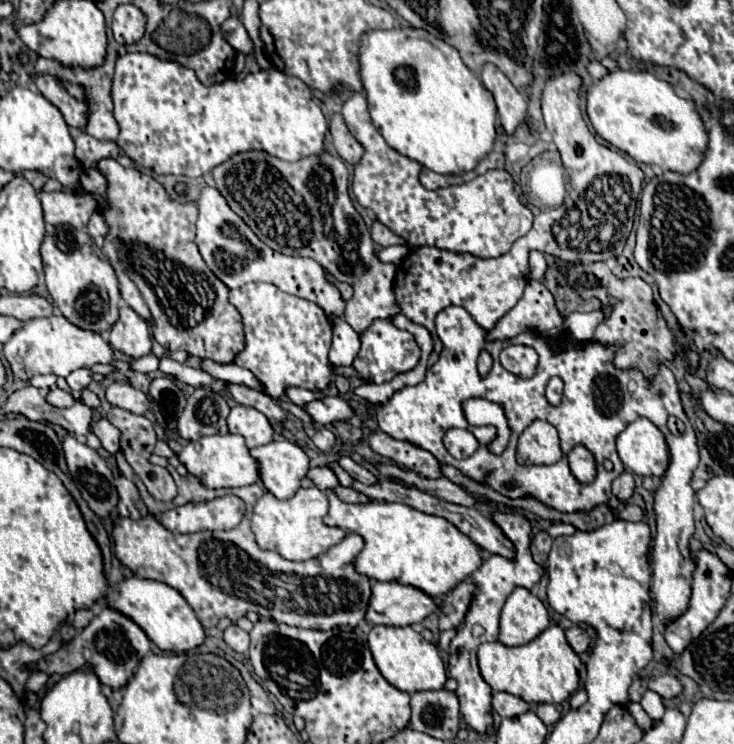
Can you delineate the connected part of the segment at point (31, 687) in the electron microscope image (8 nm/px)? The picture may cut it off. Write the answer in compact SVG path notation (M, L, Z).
M38 671L37 673L30 676L30 678L26 682L26 692L34 692L37 693L41 690L48 682L49 675Z

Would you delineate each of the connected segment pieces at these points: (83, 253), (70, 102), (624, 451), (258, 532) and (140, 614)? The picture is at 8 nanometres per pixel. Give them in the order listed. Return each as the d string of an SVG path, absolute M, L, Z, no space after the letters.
M48 226L46 238L42 242L42 260L44 260L44 274L46 286L62 310L64 318L78 328L88 328L90 332L110 332L112 324L118 320L120 310L120 284L116 278L114 268L106 254L94 244L94 240L72 226Z
M36 76L34 78L38 90L62 112L64 120L68 126L86 126L88 118L88 108L84 100L84 90L80 86L64 84L54 76Z
M636 420L616 440L624 468L640 474L662 478L670 464L668 444L664 434L650 420Z
M300 488L288 500L276 500L270 492L264 492L264 496L254 506L252 532L256 536L256 544L262 550L274 550L286 560L304 562L328 550L330 546L338 544L346 536L344 530L330 528L322 522L326 514L328 514L328 496L318 488Z
M128 576L114 586L114 592L118 592L118 598L112 600L108 606L136 622L160 650L186 652L204 642L204 628L200 620L196 618L194 610L184 600L184 596L172 586L156 580Z

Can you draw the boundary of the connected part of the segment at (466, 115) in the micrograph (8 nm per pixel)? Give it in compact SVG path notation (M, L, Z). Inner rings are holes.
M418 28L372 30L362 36L360 76L368 94L368 108L374 126L386 144L438 174L470 172L480 164L496 142L496 102L482 80L466 68L458 50Z

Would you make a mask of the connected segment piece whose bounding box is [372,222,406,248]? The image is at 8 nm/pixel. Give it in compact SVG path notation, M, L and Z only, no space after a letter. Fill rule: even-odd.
M374 222L374 226L372 226L372 240L374 240L378 246L382 246L382 248L394 246L394 244L406 244L404 238L396 236L392 230L388 230L388 228L386 228L384 224L380 224L380 222Z

